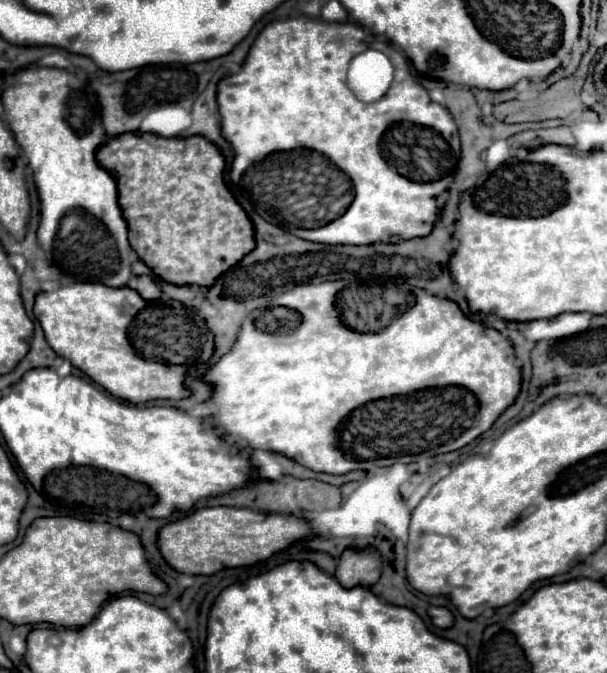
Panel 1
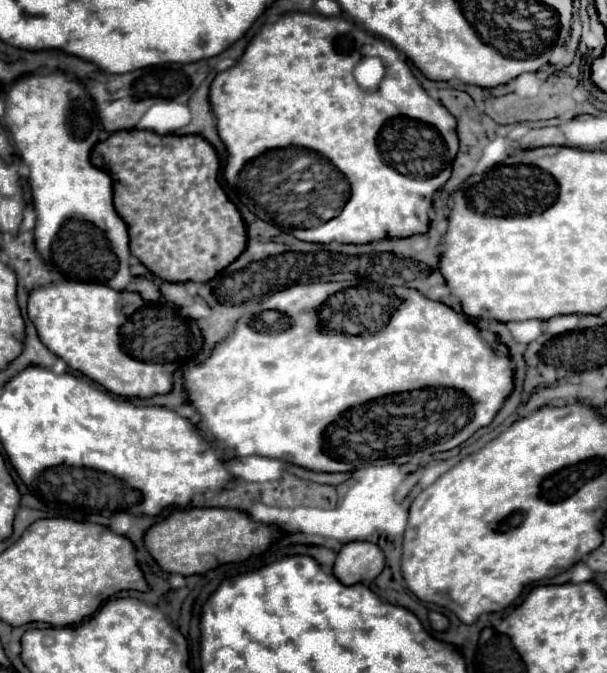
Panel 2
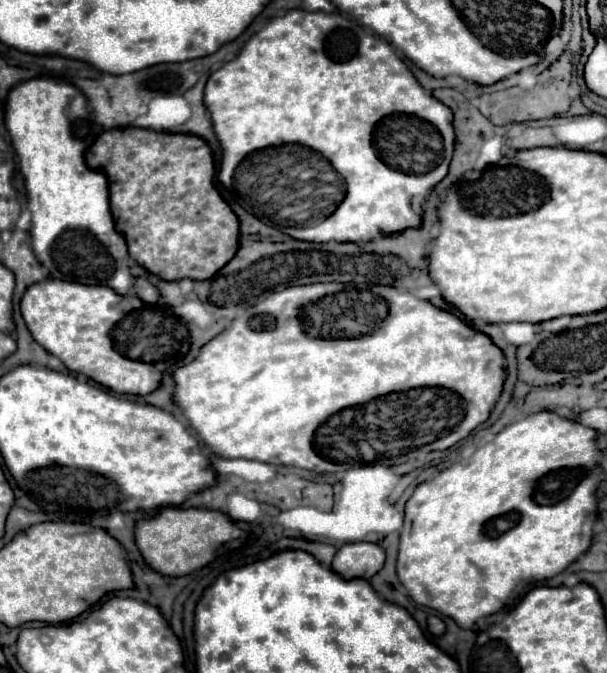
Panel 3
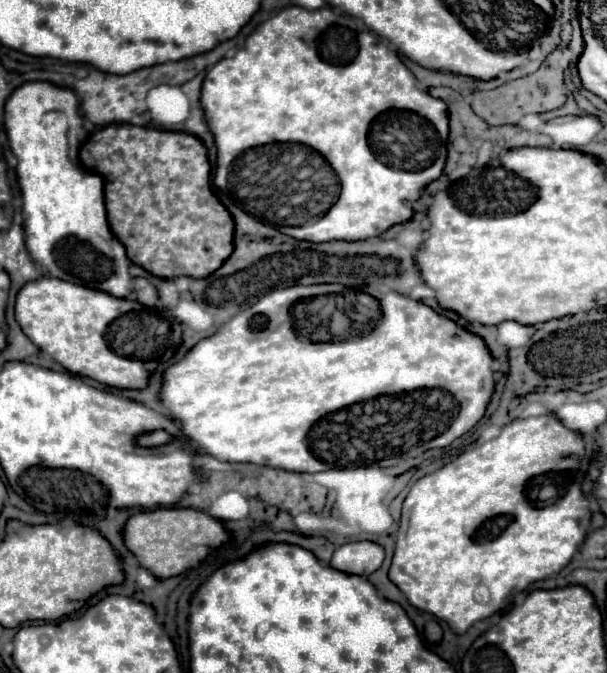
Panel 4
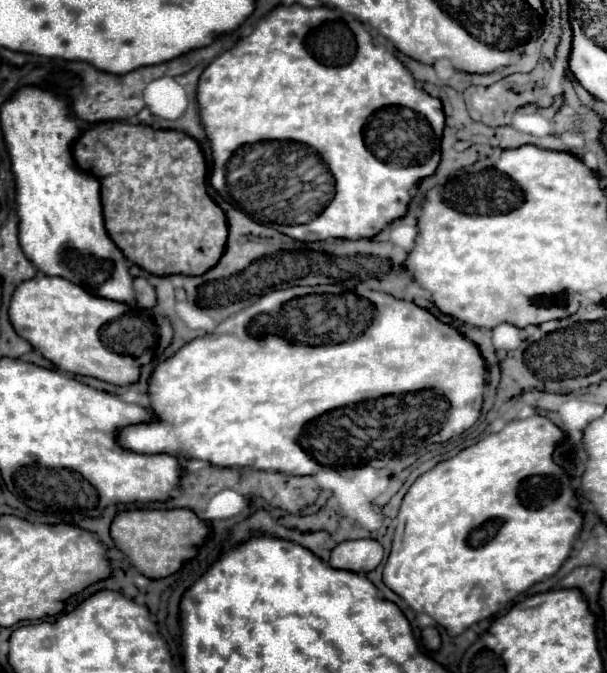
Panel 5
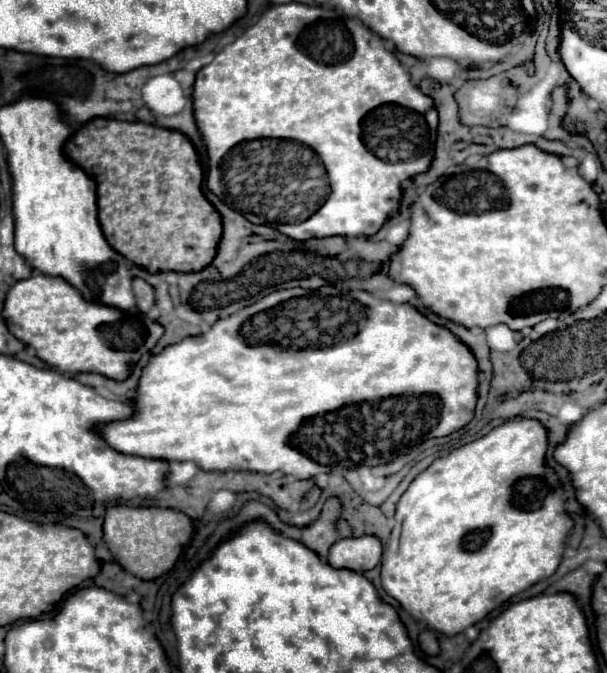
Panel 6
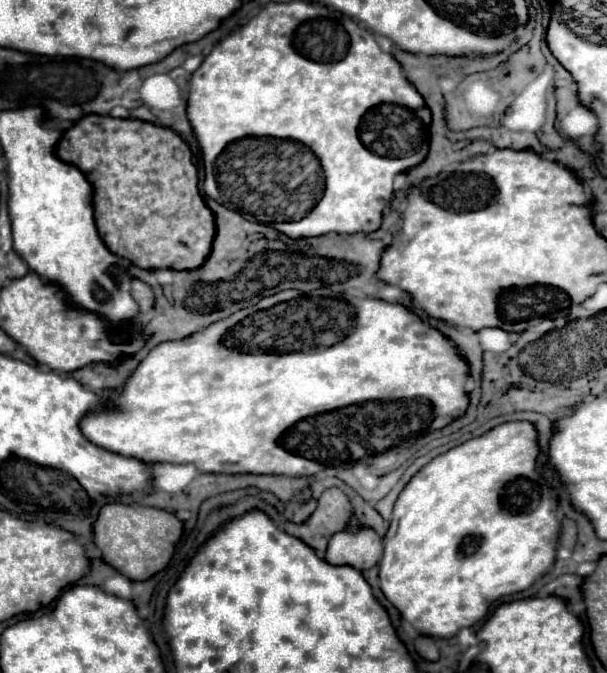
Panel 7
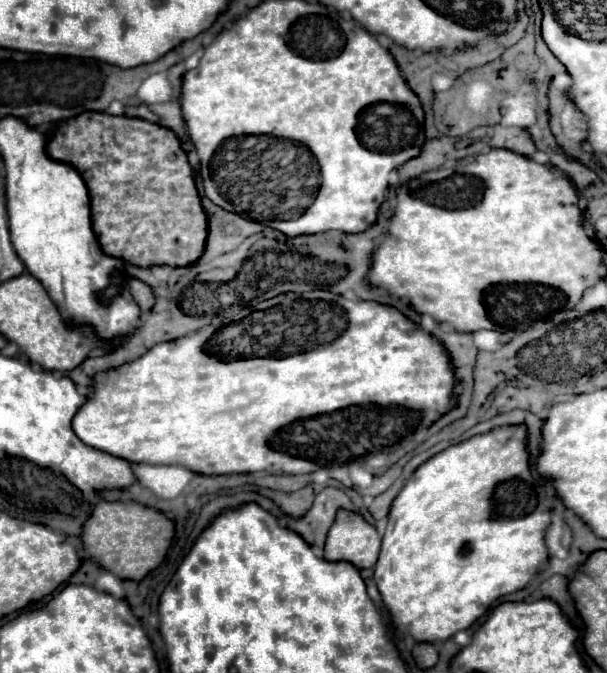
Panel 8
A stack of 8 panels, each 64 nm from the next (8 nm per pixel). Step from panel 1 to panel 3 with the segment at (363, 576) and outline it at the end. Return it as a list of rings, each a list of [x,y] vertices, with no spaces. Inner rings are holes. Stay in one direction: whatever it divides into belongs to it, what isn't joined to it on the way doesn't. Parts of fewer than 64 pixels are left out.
[[[354,542],[344,544],[332,560],[332,570],[344,578],[370,580],[384,564],[384,550],[378,544]]]

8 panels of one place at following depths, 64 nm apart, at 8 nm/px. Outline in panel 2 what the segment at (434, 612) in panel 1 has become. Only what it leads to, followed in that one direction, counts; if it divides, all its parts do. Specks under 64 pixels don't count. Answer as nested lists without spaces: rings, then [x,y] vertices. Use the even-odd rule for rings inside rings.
[[[430,612],[428,614],[430,618],[430,626],[434,632],[444,632],[448,628],[448,618],[444,614],[438,614],[438,612]]]

